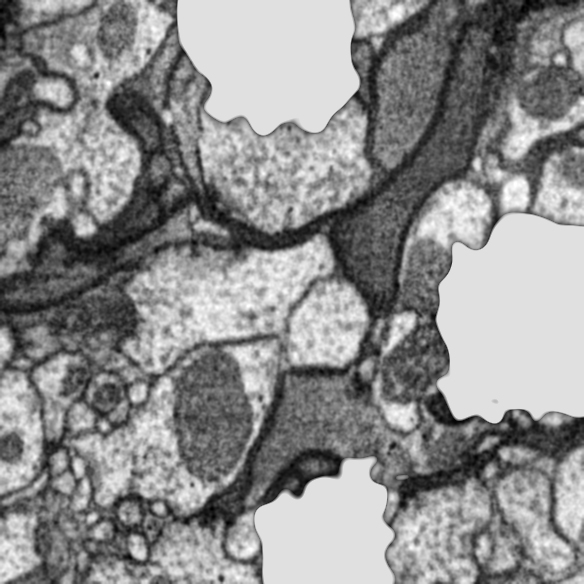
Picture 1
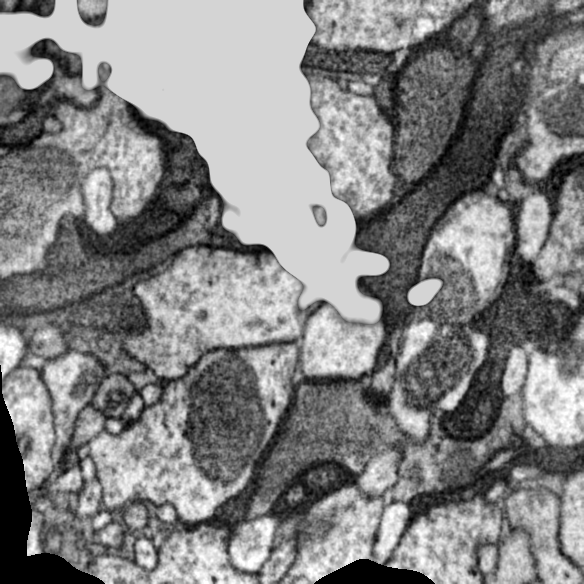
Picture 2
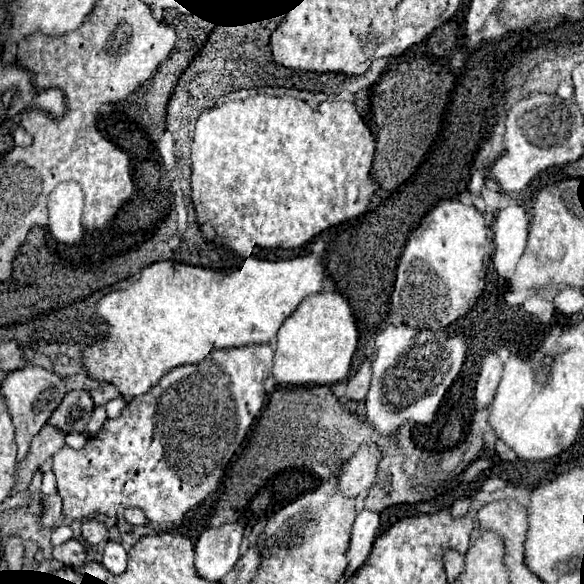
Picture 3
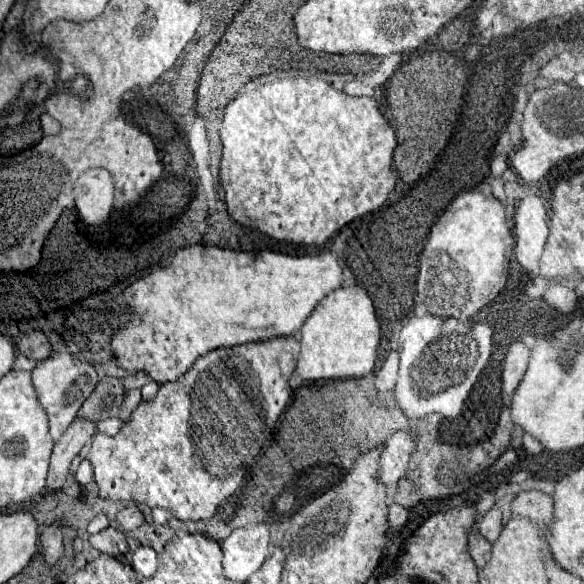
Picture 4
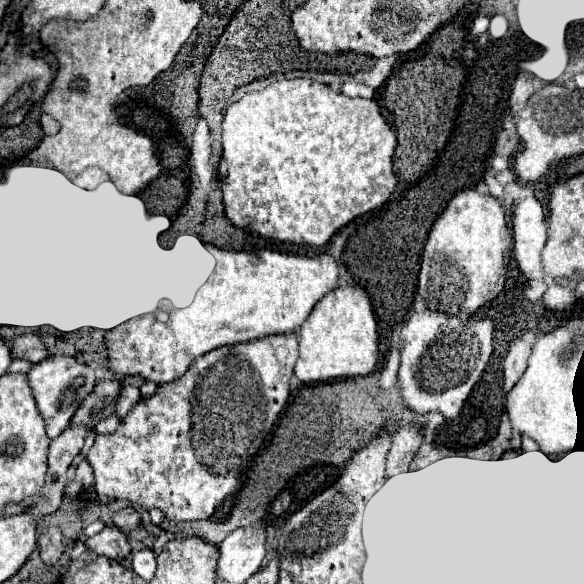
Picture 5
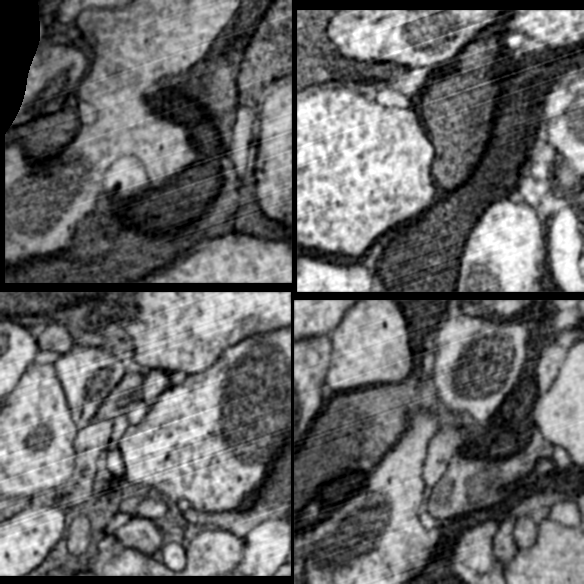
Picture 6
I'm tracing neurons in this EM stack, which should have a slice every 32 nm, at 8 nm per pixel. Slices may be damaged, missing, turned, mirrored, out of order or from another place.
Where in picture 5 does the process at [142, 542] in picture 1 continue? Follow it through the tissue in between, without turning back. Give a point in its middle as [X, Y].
[144, 562]

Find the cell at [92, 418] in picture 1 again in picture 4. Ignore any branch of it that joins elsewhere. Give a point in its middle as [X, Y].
[83, 431]

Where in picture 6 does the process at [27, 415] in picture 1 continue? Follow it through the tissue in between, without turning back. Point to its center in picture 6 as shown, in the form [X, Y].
[33, 449]

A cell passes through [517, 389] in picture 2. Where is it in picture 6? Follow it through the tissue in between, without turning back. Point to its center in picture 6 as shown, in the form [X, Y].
[550, 364]

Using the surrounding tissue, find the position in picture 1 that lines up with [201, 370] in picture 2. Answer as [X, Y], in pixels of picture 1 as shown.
[186, 366]

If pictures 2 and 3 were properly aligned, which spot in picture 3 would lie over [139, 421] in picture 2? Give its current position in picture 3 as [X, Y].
[103, 436]

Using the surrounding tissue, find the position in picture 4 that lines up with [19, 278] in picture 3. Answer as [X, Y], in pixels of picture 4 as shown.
[51, 266]

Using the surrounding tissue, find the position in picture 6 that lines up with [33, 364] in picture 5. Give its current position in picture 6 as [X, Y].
[64, 353]

